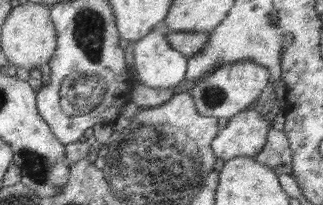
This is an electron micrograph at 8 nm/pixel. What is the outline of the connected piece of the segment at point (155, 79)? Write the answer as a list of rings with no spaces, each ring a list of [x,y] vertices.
[[[162,27],[134,42],[133,55],[137,81],[145,87],[173,89],[186,77],[187,56],[170,44]]]

